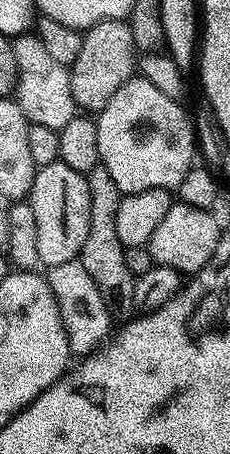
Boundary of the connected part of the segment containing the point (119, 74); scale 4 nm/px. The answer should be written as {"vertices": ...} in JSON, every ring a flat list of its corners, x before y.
{"vertices":[[106,19,88,27,83,32,81,53,69,70,76,108,87,113,103,111,113,93,128,83,137,71,137,52,130,22,127,19]]}

